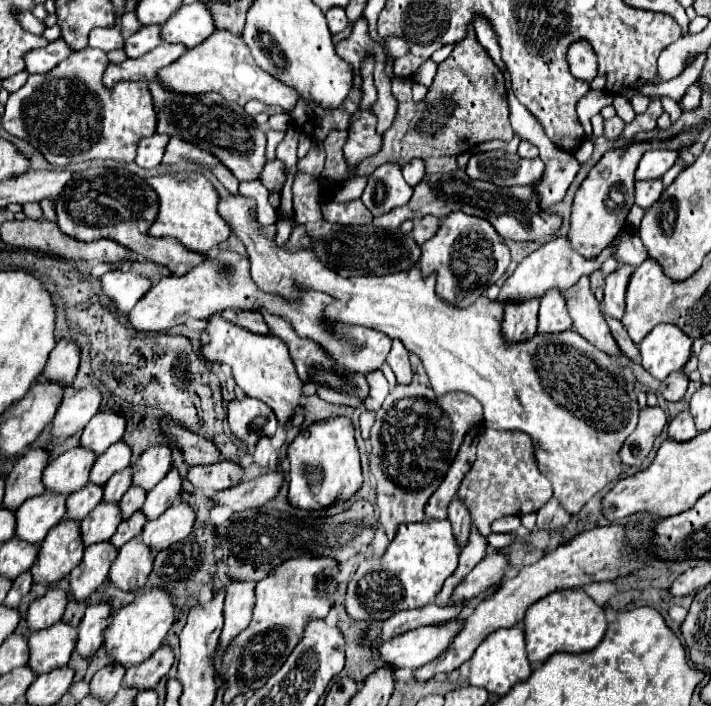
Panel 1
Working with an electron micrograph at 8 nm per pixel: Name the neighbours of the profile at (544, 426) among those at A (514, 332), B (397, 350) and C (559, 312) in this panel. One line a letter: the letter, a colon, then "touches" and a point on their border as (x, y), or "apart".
A: touches (503, 332)
B: touches (402, 343)
C: touches (555, 332)

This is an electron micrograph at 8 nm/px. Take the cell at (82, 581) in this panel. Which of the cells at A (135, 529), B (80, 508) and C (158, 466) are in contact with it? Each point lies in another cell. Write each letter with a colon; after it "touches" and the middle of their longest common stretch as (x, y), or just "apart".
A: touches (113, 544)
B: apart
C: apart

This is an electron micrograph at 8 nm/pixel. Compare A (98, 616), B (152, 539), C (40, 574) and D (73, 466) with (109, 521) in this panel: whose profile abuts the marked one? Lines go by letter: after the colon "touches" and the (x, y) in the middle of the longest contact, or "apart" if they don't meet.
A: apart
B: apart
C: touches (80, 535)
D: apart

